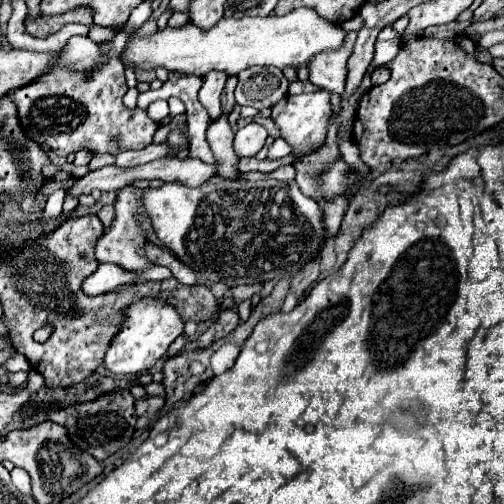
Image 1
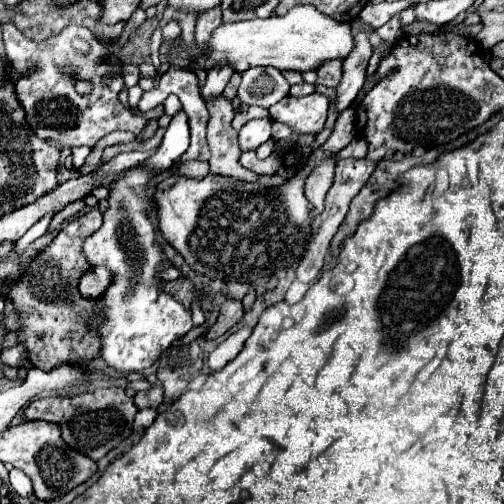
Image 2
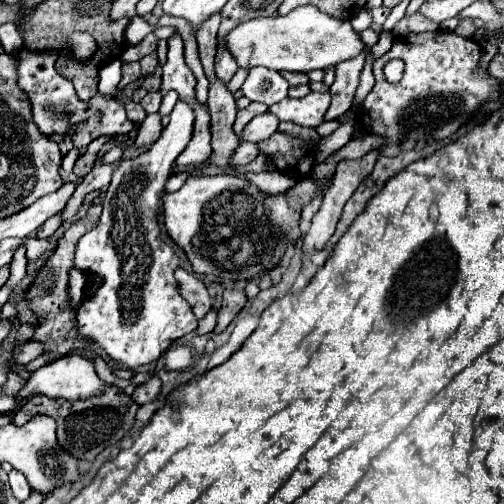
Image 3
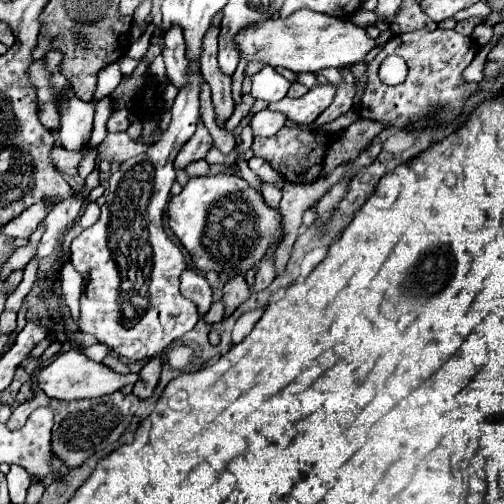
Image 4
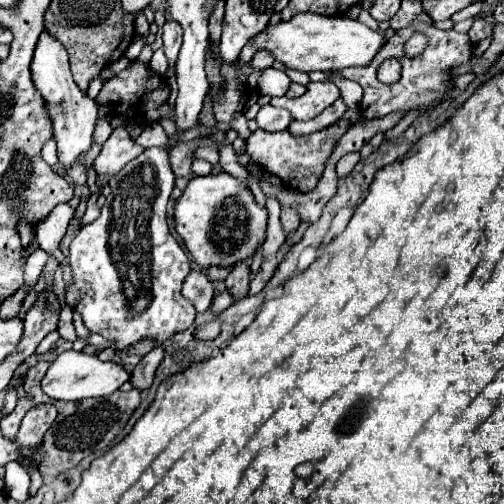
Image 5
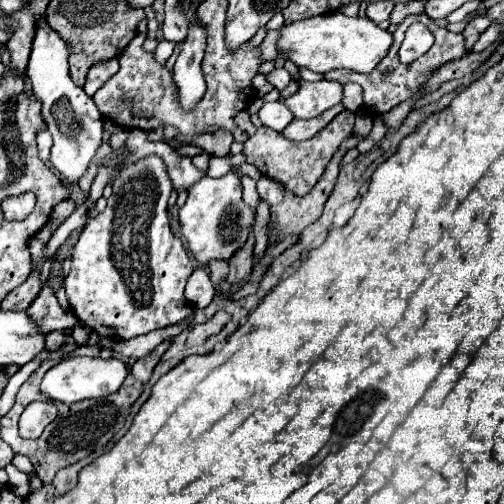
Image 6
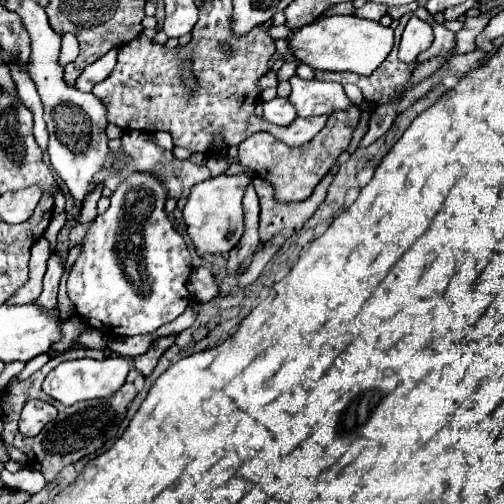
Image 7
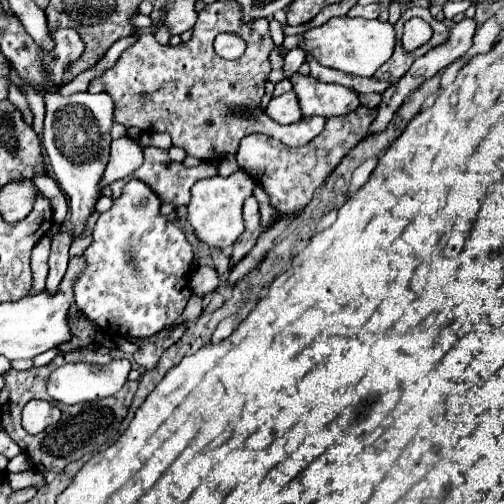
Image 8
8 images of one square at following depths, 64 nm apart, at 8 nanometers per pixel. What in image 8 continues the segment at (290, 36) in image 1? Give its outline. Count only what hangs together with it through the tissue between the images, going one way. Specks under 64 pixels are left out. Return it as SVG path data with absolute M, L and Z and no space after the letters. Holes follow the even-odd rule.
M330 18L326 24L310 28L302 34L298 48L306 54L316 58L326 68L334 68L340 72L356 74L356 76L372 76L390 56L396 44L394 26L380 20L366 20L366 18Z

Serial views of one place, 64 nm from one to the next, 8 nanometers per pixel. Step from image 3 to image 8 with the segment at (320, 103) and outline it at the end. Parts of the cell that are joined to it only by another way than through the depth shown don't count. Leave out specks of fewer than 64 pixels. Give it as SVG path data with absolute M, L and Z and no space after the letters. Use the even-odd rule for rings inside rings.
M294 74L290 82L298 98L302 116L344 116L360 106L358 94L340 84L324 84L312 80L312 76L300 74Z

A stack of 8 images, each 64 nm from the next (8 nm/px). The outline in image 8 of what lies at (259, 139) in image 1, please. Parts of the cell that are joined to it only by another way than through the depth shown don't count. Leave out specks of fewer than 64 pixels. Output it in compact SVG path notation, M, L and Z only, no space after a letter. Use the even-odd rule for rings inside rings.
M294 92L282 94L282 96L274 96L270 100L270 104L264 110L272 120L276 120L278 124L292 124L296 120L300 120L300 106L296 104L296 96Z

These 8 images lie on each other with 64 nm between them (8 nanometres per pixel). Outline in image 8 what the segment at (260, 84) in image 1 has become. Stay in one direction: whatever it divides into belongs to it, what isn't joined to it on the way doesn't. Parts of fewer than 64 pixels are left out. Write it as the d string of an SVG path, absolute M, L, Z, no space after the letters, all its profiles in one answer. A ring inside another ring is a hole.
M294 48L294 50L290 50L288 54L286 54L286 58L284 58L284 76L286 78L290 78L302 64L306 62L306 56L304 56L304 52L300 52L300 48Z

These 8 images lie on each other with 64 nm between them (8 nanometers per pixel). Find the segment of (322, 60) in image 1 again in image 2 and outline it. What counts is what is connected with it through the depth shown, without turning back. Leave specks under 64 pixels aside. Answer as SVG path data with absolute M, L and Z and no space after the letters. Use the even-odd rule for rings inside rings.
M328 60L328 62L322 62L316 70L318 74L318 80L316 84L322 84L322 86L328 86L328 88L336 88L340 84L340 78L342 78L342 62L344 60Z

